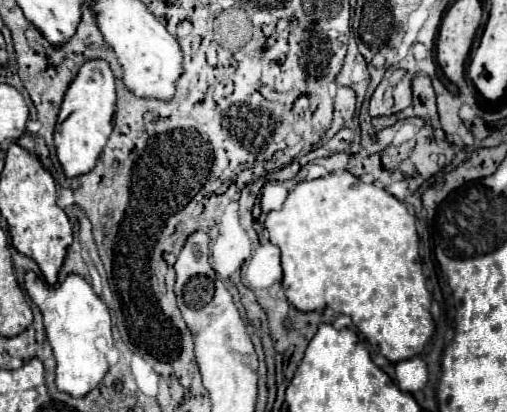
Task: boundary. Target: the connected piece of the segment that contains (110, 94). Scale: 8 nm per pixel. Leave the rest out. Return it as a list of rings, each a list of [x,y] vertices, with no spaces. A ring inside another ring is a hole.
[[[102,59],[86,61],[66,89],[66,97],[62,99],[54,129],[58,161],[66,177],[78,177],[94,169],[102,153],[102,147],[106,145],[112,133],[114,111],[116,111],[116,89],[114,89],[114,75],[108,63]]]

